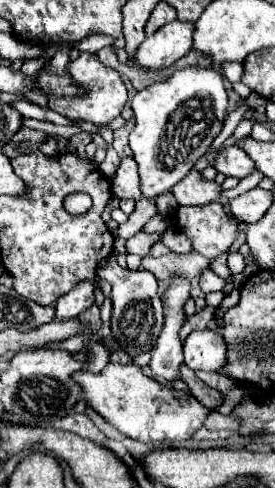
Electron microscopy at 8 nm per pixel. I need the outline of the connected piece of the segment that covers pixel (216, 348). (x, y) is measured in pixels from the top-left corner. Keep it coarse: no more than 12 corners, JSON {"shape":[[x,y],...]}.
{"shape":[[214,330],[184,340],[184,362],[194,372],[226,368],[228,346]]}

